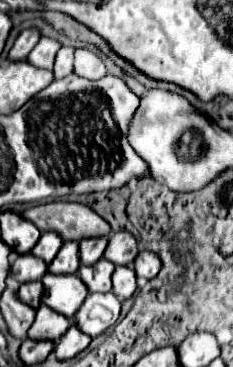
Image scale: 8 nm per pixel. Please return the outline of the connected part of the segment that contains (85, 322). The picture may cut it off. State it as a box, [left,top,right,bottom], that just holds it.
[75,293,121,337]

